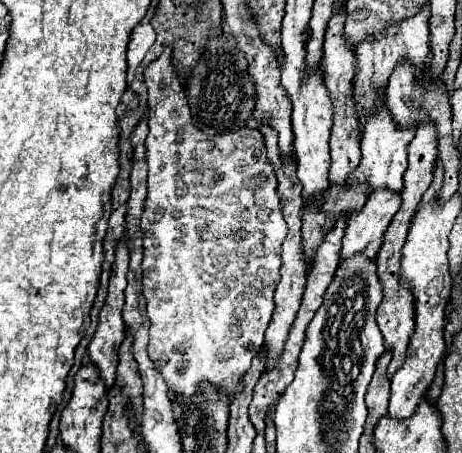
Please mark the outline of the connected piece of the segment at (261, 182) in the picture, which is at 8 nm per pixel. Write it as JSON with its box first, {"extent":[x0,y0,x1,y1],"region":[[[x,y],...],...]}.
{"extent":[141,46,287,434],"region":[[[167,46],[163,50],[163,54],[145,68],[145,84],[149,88],[149,136],[145,140],[147,164],[149,164],[149,192],[147,192],[145,210],[143,210],[143,216],[141,216],[143,252],[145,252],[141,266],[143,266],[143,294],[147,298],[147,314],[151,318],[149,356],[153,358],[157,368],[161,370],[169,390],[177,392],[177,396],[181,396],[185,400],[187,420],[183,422],[183,430],[187,434],[193,434],[195,424],[201,420],[201,414],[199,414],[197,406],[189,404],[189,398],[201,396],[201,392],[199,392],[201,380],[207,380],[213,386],[221,388],[221,392],[225,392],[227,396],[233,396],[235,392],[241,392],[241,386],[243,386],[241,376],[249,370],[253,356],[257,354],[257,350],[261,348],[261,344],[265,340],[265,328],[271,322],[273,306],[275,306],[273,292],[275,292],[277,282],[279,282],[281,244],[285,240],[287,226],[285,226],[285,220],[283,220],[283,214],[281,214],[281,204],[279,204],[279,198],[277,198],[277,178],[273,174],[273,164],[269,162],[269,158],[265,154],[265,144],[263,144],[261,132],[253,130],[253,128],[241,128],[235,134],[207,136],[199,128],[195,128],[193,122],[191,122],[191,114],[189,114],[185,90],[183,90],[183,80],[181,80],[179,72],[175,70],[175,66],[171,64],[171,54],[173,54],[173,48]]]}

